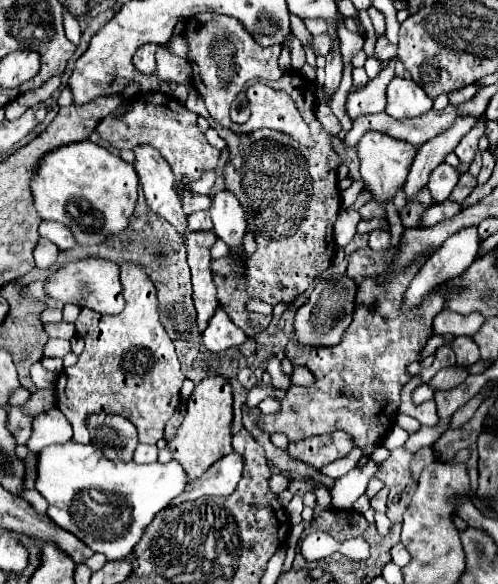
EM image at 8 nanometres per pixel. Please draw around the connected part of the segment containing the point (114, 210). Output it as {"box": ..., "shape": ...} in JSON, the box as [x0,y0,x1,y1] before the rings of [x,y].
{"box":[31,139,139,247],"shape":[[[89,139],[45,153],[31,177],[31,193],[41,219],[67,225],[77,243],[85,247],[101,243],[105,237],[117,235],[127,227],[137,203],[137,187],[139,181],[133,165]]]}

